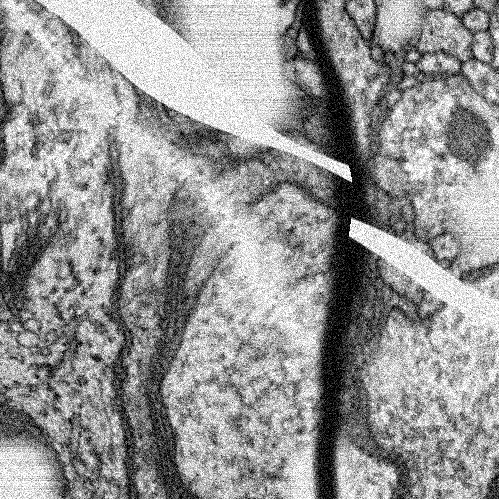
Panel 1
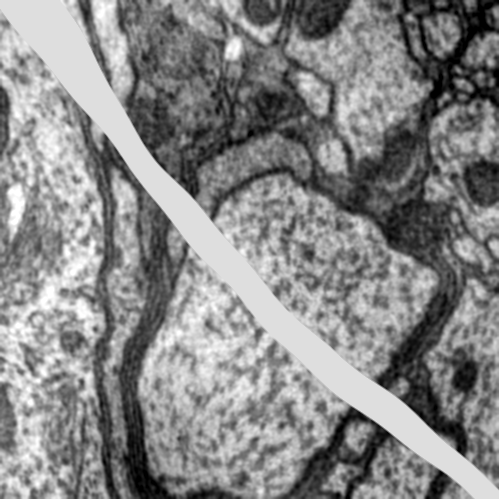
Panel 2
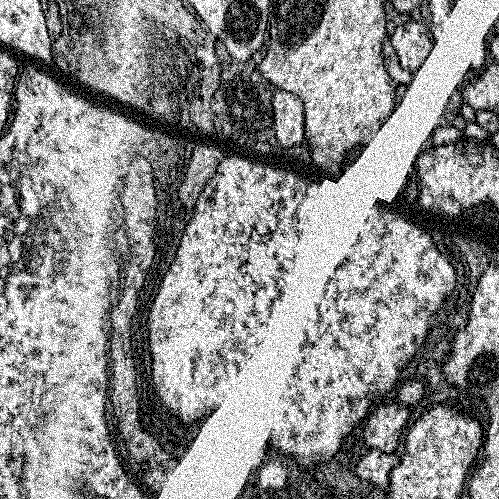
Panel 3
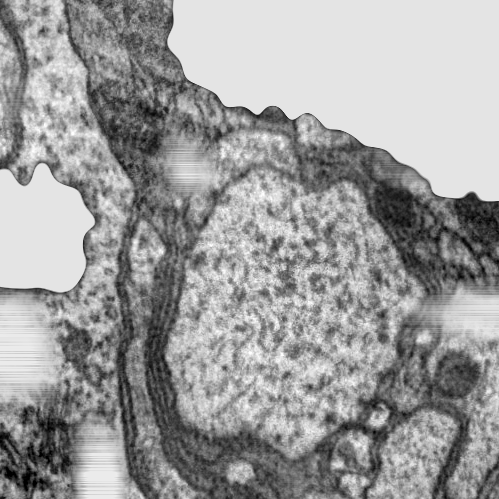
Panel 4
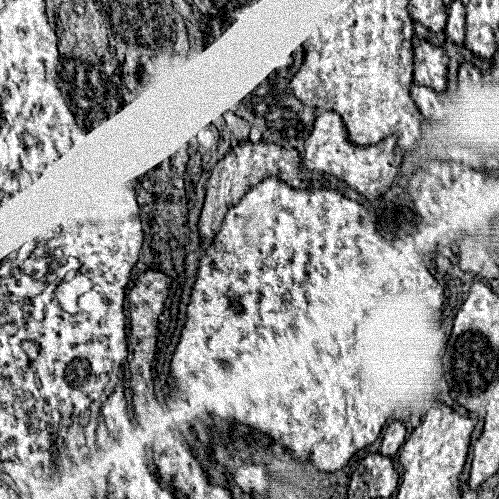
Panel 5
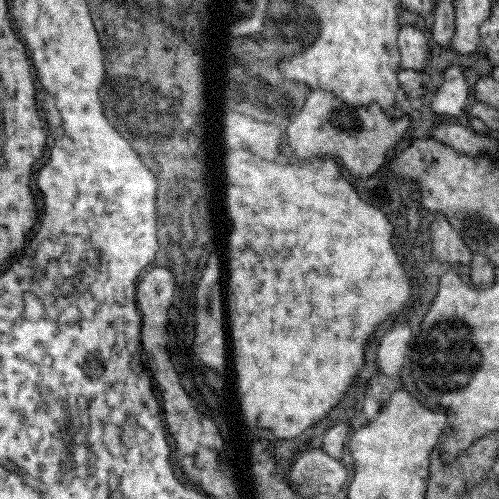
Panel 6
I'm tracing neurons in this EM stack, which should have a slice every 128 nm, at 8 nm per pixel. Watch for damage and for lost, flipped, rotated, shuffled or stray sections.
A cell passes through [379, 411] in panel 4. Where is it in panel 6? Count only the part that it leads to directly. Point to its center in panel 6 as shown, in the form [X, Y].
[335, 439]

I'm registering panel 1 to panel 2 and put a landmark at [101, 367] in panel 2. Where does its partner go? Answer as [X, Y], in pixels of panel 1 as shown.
[124, 385]

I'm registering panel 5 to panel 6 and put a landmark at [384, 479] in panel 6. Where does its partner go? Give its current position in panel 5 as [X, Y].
[429, 483]

